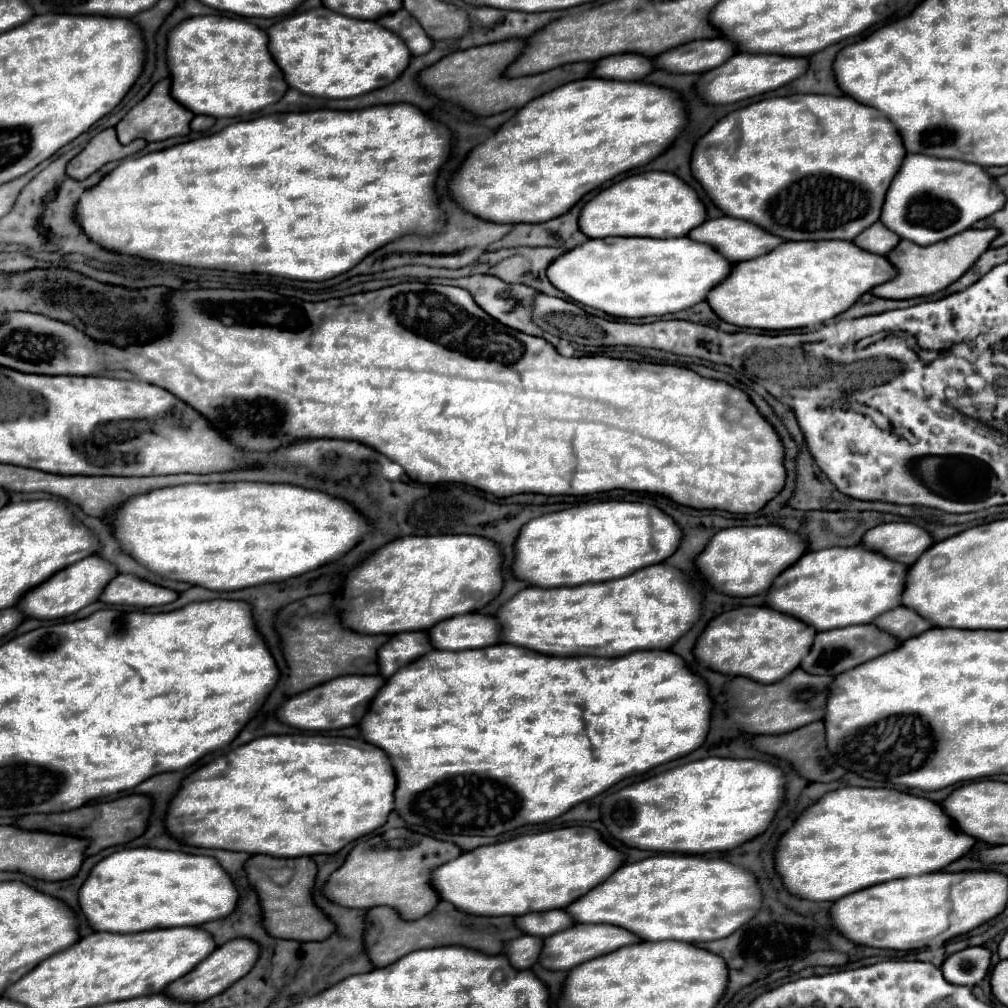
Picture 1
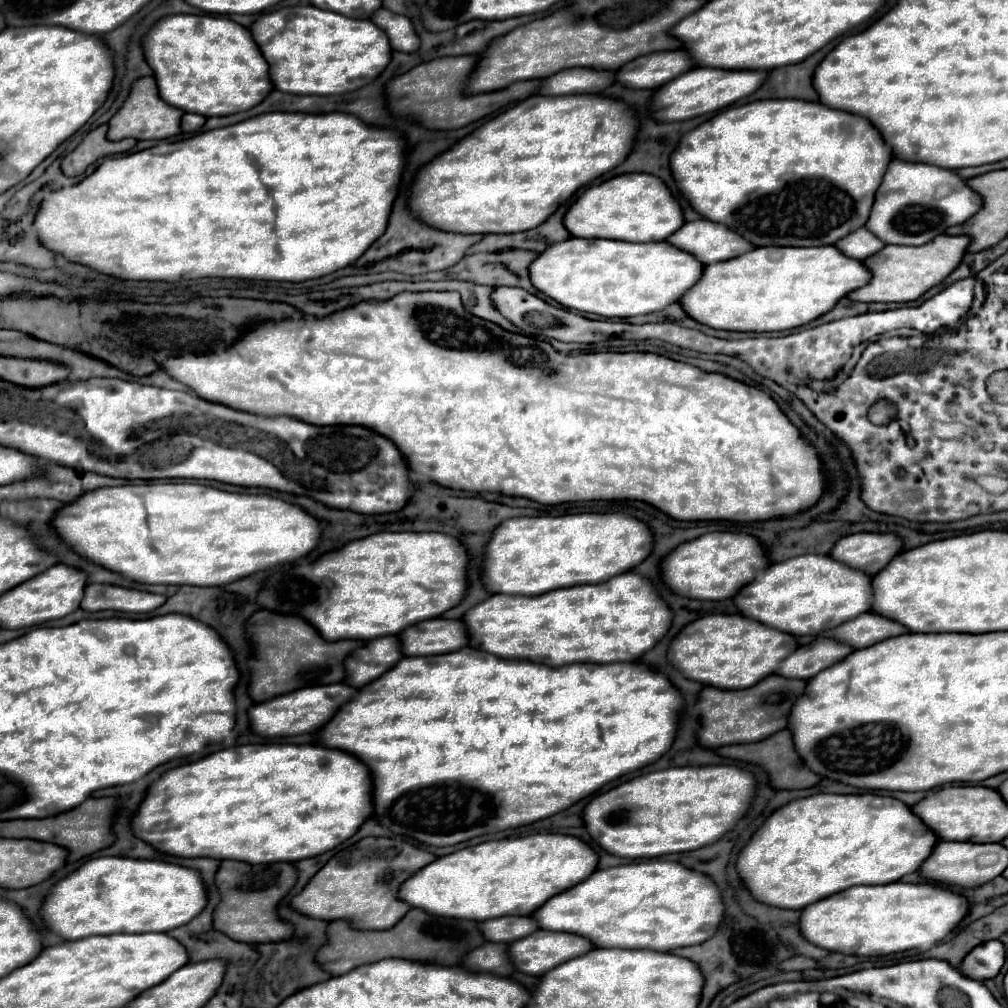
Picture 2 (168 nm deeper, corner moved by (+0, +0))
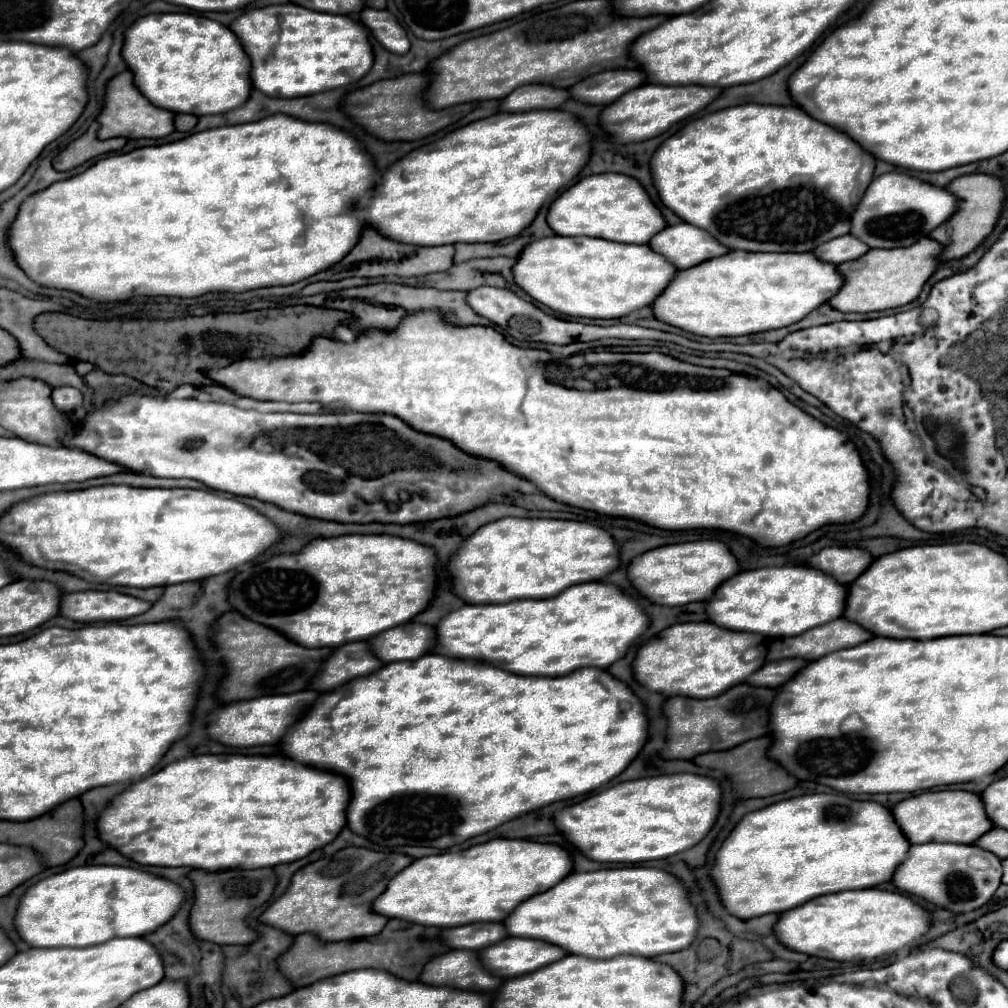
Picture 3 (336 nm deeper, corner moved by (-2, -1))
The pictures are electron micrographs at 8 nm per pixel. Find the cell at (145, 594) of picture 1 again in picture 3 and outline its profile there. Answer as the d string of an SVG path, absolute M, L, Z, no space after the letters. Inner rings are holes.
M80 591L66 593L60 599L60 615L72 621L122 621L142 615L150 609L148 601L118 591Z

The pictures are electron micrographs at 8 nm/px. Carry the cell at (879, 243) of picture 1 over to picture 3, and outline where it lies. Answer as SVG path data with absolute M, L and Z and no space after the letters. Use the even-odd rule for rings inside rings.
M844 235L844 237L836 237L824 245L818 245L812 253L816 257L820 257L820 261L824 261L824 263L840 265L840 263L862 257L866 251L868 251L868 245L864 245L862 241L858 241L852 235Z

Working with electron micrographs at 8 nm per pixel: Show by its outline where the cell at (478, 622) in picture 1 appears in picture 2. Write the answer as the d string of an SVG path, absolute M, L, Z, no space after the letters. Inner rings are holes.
M434 618L414 624L400 632L404 656L430 656L446 654L466 648L470 638L462 620Z

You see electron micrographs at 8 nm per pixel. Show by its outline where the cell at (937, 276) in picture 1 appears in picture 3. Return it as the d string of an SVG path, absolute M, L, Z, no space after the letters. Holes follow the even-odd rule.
M930 237L916 241L916 245L908 245L904 249L870 249L864 257L858 257L848 263L840 263L836 269L844 277L842 289L828 299L828 305L842 313L870 313L902 307L914 301L922 285L936 271L938 255L942 253L942 245Z

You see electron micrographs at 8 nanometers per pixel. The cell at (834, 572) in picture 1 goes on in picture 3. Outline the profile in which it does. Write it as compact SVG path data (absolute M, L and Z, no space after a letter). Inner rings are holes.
M764 567L740 571L716 589L716 597L706 601L708 621L732 631L748 631L766 637L792 637L812 627L834 621L842 615L846 587L818 569L796 567Z

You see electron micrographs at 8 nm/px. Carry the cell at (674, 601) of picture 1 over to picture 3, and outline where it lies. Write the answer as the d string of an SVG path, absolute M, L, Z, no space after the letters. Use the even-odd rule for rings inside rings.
M578 583L548 599L520 599L510 603L464 605L452 611L436 625L436 645L430 653L452 659L476 659L492 667L512 671L518 675L568 675L580 667L608 669L614 661L624 657L628 647L648 629L648 617L640 605L624 595L616 585Z

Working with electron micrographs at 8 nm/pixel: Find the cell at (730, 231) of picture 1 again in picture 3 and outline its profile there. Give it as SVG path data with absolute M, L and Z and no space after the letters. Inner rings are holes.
M688 223L664 227L660 233L656 233L656 237L652 237L652 241L648 241L648 245L656 253L662 253L678 269L694 267L706 259L714 259L730 251L704 229Z

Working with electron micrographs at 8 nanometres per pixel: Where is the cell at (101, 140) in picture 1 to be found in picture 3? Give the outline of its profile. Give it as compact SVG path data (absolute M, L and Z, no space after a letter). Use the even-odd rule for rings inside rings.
M90 127L82 137L78 137L66 149L62 149L54 157L52 165L54 165L56 171L70 171L70 169L86 163L92 157L104 155L104 153L112 153L112 151L120 151L124 145L126 145L126 139L120 139L120 137L108 139L108 141L100 141L96 137L96 129Z

